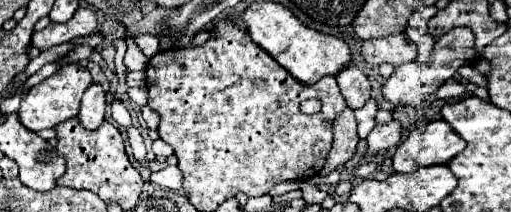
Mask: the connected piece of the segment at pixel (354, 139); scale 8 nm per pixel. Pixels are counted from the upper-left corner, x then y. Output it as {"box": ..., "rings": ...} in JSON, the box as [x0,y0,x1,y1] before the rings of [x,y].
{"box":[321,108,359,176],"rings":[[[347,108],[333,122],[333,126],[335,126],[333,128],[333,134],[335,134],[333,150],[327,156],[327,164],[321,170],[321,176],[327,176],[335,166],[345,164],[355,154],[355,148],[357,148],[357,142],[359,142],[359,136],[357,136],[357,120],[355,120],[351,108]]]}

